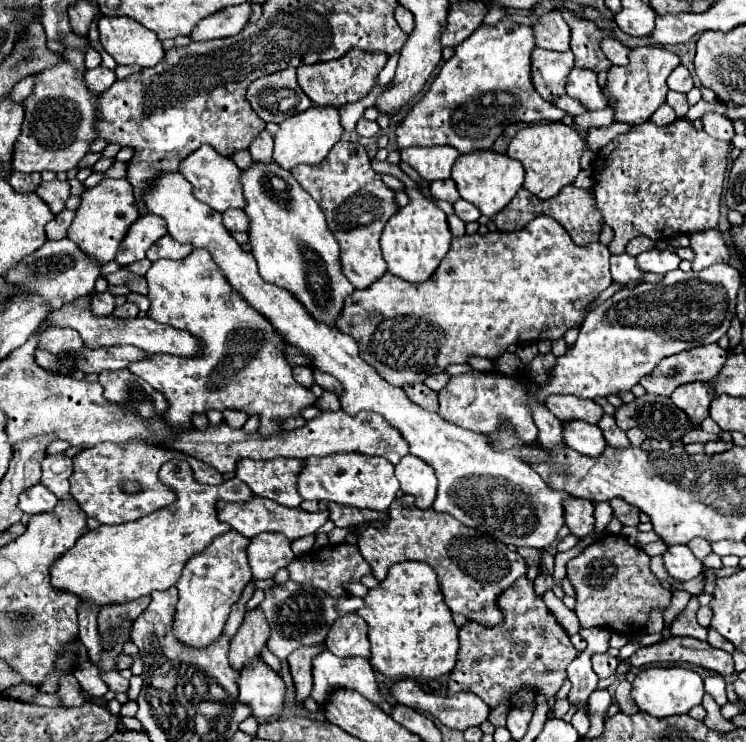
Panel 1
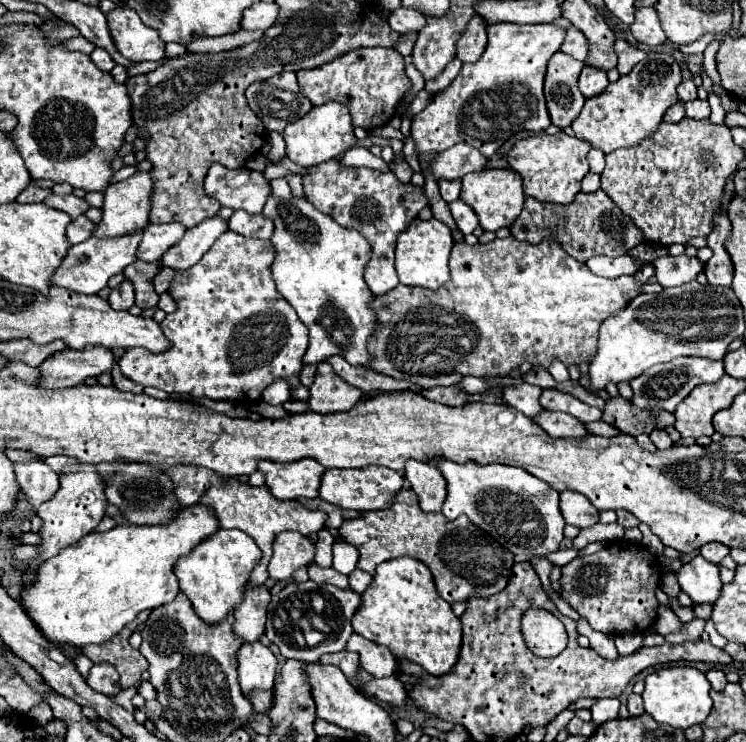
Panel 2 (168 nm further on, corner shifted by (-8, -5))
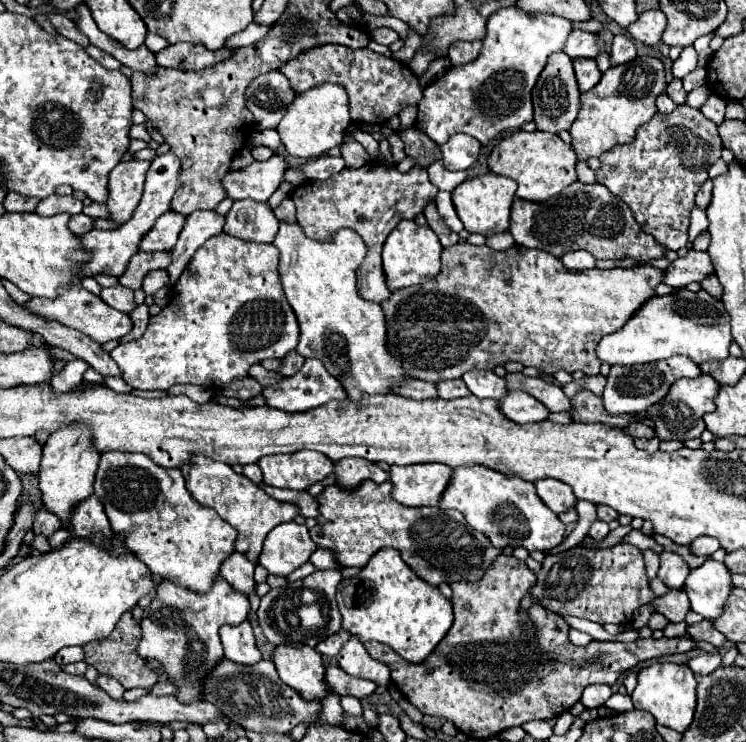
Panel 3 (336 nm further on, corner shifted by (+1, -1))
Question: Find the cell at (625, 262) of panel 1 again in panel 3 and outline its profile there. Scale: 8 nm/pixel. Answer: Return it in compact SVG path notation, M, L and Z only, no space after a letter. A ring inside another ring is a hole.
M574 250L568 252L560 258L568 270L586 270L586 268L596 268L596 258L586 252L586 250Z

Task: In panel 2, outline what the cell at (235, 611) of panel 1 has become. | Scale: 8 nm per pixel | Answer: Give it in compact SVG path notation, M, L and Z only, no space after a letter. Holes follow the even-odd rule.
M227 476L223 478L223 482L213 482L213 486L209 486L207 492L199 498L199 504L209 506L215 512L215 518L219 520L221 528L239 528L239 530L247 532L257 542L263 556L249 578L249 580L253 580L251 584L255 584L255 586L265 584L265 580L269 578L269 574L267 574L269 548L275 542L279 532L297 530L303 536L309 536L313 532L319 532L325 526L325 512L309 510L303 504L299 504L297 500L277 500L271 496L271 492L265 484L251 486L251 484L239 482L237 478L227 478Z

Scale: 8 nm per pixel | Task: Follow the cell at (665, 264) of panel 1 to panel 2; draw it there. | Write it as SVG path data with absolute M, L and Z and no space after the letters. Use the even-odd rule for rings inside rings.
M661 256L653 262L655 266L655 278L663 288L681 286L687 282L693 282L697 274L705 270L705 264L699 258L691 256Z

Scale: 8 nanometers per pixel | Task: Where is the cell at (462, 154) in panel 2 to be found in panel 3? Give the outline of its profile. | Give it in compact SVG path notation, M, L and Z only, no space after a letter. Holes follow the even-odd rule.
M468 134L450 136L450 140L440 146L442 160L448 170L468 170L480 154L480 142Z

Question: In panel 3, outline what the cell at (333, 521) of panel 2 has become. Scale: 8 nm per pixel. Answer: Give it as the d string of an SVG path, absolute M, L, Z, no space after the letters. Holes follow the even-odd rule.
M300 492L300 500L296 504L300 506L300 514L304 518L316 518L316 516L320 516L320 510L318 510L320 504L318 504L318 500L314 496L310 496L308 492Z

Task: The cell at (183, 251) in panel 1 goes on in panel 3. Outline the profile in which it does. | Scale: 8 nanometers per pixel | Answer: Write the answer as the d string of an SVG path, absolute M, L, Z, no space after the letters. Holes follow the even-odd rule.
M196 210L186 218L186 224L178 236L176 246L170 250L172 262L166 268L170 274L170 284L176 284L178 276L194 256L194 252L212 236L220 234L224 228L224 216L214 210Z

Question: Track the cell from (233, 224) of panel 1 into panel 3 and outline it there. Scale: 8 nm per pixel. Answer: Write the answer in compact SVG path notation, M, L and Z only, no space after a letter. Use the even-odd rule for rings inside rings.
M240 200L226 214L224 232L250 242L272 242L278 232L278 218L266 202Z

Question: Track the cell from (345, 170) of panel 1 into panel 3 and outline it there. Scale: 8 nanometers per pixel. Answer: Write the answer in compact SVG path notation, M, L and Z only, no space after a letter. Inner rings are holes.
M368 162L362 168L344 168L328 180L308 180L296 186L292 200L296 204L298 222L304 228L306 236L326 240L338 228L352 228L364 238L368 256L356 272L360 296L372 302L382 302L390 296L380 258L382 246L400 220L416 218L424 210L424 200L434 200L436 194L438 188L430 184L426 170L420 166L414 166L410 172L400 174L396 166Z

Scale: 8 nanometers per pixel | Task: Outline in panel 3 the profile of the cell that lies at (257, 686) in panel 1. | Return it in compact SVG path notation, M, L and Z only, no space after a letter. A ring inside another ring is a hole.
M242 622L236 628L224 626L220 630L220 638L224 646L224 656L228 660L236 664L248 664L248 666L262 660L250 622Z

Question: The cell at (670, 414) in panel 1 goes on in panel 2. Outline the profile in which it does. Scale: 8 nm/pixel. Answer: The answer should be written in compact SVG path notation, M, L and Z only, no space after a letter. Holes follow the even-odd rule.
M613 396L605 404L603 420L615 426L623 434L639 436L639 434L649 434L655 428L663 430L667 424L675 422L675 416L665 410L639 410L629 400Z

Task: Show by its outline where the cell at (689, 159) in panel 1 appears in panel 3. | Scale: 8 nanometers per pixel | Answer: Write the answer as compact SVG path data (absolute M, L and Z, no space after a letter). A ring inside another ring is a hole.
M686 104L670 114L656 114L638 128L634 142L616 144L600 156L596 182L624 200L644 232L668 250L684 248L688 242L690 212L700 186L708 180L708 168L722 156L718 126L700 110Z

